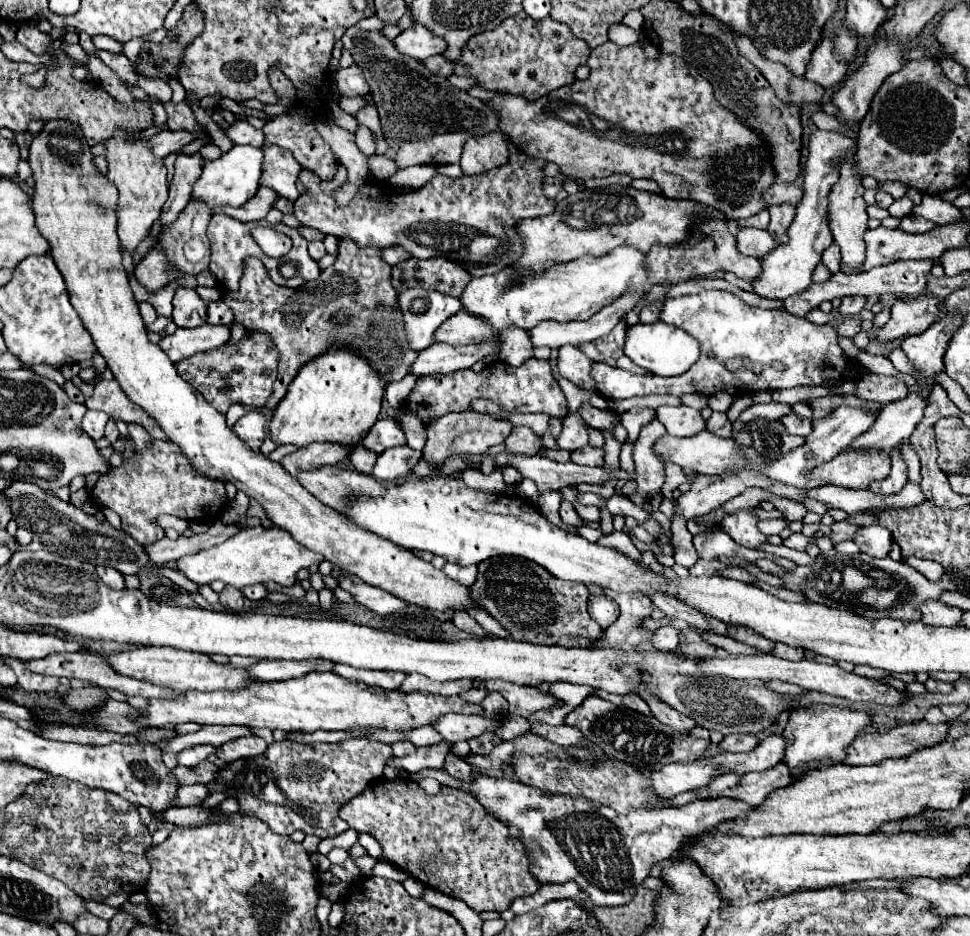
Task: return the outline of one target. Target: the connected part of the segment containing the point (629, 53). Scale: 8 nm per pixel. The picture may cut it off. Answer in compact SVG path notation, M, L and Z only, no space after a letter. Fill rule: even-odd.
M607 41L607 43L599 45L597 49L593 49L591 55L589 55L587 67L591 69L591 73L589 73L589 77L585 81L575 81L575 83L571 83L567 87L559 87L559 89L543 95L543 99L527 101L527 99L517 97L517 95L503 95L503 97L495 97L493 101L489 101L495 107L495 111L499 115L499 121L501 121L501 127L511 137L513 145L517 145L527 155L535 155L535 157L557 163L561 167L561 173L567 175L567 177L591 179L591 177L609 177L613 173L625 173L625 175L631 175L631 177L653 179L653 181L657 181L661 185L665 197L699 201L699 203L703 203L707 207L723 211L729 219L747 219L747 217L755 215L757 211L765 209L763 207L763 193L775 181L775 175L773 175L773 169L771 169L771 155L769 155L767 147L763 147L763 139L759 135L755 135L753 131L747 131L747 127L743 127L743 123L739 123L739 119L735 119L735 115L723 111L723 107L719 107L719 103L715 103L715 97L711 95L711 85L697 73L695 67L691 67L689 63L685 63L683 59L679 59L675 55L659 55L657 61L649 61L649 59L645 59L641 45L619 47L613 41ZM591 115L595 115L599 121L609 123L607 129L605 129L605 125L601 127L597 119L591 119Z

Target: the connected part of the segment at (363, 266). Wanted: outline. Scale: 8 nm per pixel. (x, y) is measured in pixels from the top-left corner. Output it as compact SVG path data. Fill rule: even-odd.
M347 237L339 241L337 261L323 269L317 281L311 281L309 287L279 287L267 279L267 271L259 259L249 259L239 291L225 293L223 301L235 313L235 321L241 321L245 329L267 331L277 345L281 357L279 375L273 383L273 395L267 399L265 409L275 409L279 405L289 383L299 373L299 367L333 347L345 347L363 357L385 383L401 381L409 375L411 365L419 355L409 347L405 337L397 291L393 291L391 285L391 265L381 259L381 249L359 247ZM261 281L269 281L269 287ZM341 309L347 311L347 325L331 325L331 319Z

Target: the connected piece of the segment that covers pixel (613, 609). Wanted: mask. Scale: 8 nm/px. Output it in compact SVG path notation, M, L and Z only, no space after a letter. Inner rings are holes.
M595 593L589 595L589 615L605 629L607 625L611 625L617 617L619 617L619 605L609 599L605 593Z

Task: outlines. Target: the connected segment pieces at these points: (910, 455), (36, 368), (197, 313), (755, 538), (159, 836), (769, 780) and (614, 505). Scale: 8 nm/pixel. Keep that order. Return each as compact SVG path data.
M909 441L901 444L901 453L908 469L908 480L914 483L921 482L921 464L918 455L911 447Z
M24 364L23 368L25 369L30 368L30 370L34 371L38 375L41 375L43 377L46 377L54 381L64 390L64 383L66 380L64 379L59 368L50 366L50 365L44 365L44 364L40 364L40 365Z
M179 287L173 297L173 323L177 327L199 327L207 322L208 306L201 301L195 289Z
M749 509L727 515L721 521L721 529L731 535L731 539L739 545L757 549L761 543L767 543L767 537L757 529L757 517L749 513Z
M153 819L153 821L147 825L147 829L149 829L149 833L151 833L151 845L159 845L159 843L163 843L163 841L169 837L169 833L175 829L175 825L163 823L163 821L159 821L159 819Z
M779 763L773 769L761 771L761 773L747 773L745 777L741 777L739 785L729 789L729 791L709 791L707 787L699 787L693 793L697 793L699 797L707 799L707 797L731 797L731 799L739 799L745 801L747 805L757 805L765 799L765 795L769 795L771 791L779 789L779 787L787 787L789 783L793 783L787 765Z
M613 495L607 501L607 509L611 511L611 515L621 515L621 517L635 517L635 521L639 525L644 523L649 517L649 513L641 507L637 507L635 503L629 501L629 497L625 495Z

